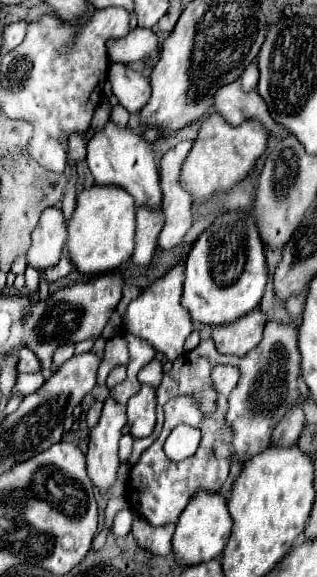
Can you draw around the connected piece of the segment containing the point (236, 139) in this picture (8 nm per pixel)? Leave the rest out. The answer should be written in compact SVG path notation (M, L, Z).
M212 113L202 121L198 137L186 157L182 167L182 185L190 191L194 203L202 203L202 199L208 199L214 195L214 191L226 191L238 183L238 179L244 179L266 151L266 143L268 131L256 119L248 119L238 127L230 127L220 115Z

